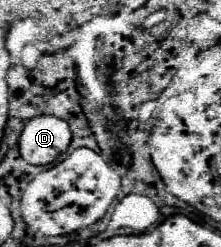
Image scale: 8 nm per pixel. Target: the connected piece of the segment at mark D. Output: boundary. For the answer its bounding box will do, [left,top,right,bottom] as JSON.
[19,116,69,164]

